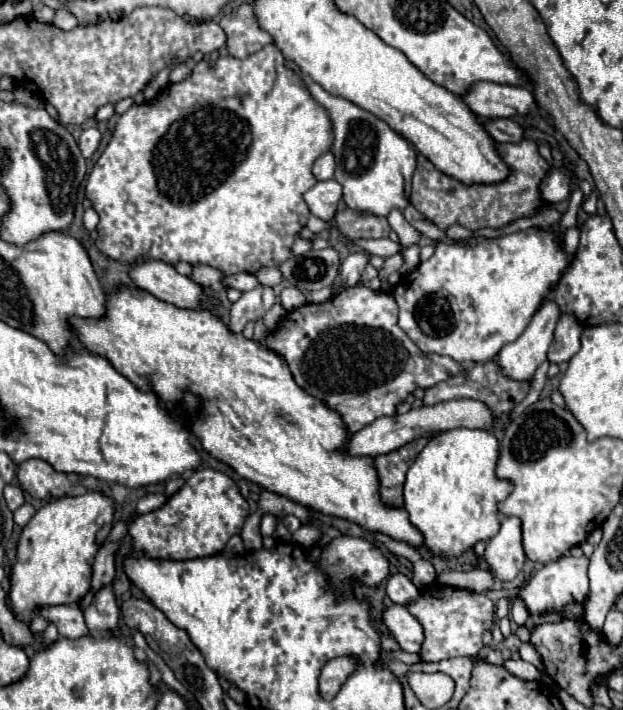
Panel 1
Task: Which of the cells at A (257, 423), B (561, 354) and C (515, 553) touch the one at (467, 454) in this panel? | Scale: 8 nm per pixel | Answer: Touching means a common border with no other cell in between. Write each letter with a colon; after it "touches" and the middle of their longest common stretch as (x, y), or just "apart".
A: touches (414, 525)
B: apart
C: touches (497, 532)

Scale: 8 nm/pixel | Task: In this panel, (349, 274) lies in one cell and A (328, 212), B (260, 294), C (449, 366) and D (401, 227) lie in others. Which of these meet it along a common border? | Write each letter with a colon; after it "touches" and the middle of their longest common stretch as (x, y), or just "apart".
A: apart
B: apart
C: touches (349, 288)
D: apart

